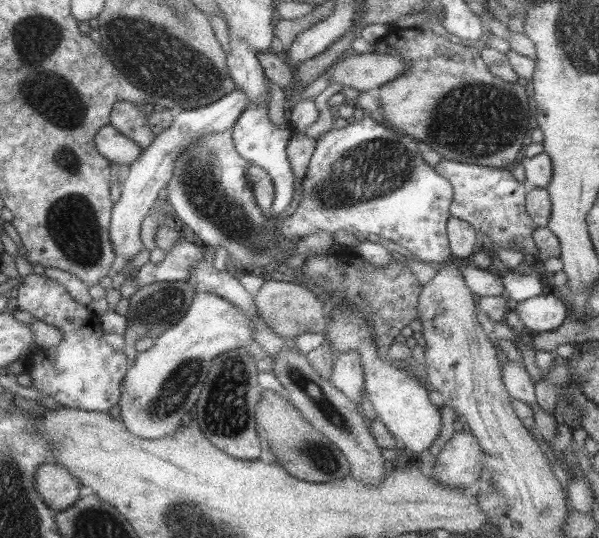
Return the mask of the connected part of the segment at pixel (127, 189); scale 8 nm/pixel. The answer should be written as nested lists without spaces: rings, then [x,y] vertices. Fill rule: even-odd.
[[[234,88],[204,107],[175,110],[169,127],[155,135],[150,145],[141,152],[142,155],[127,165],[127,177],[119,183],[120,197],[112,204],[108,230],[114,254],[121,256],[125,261],[131,261],[133,256],[143,248],[139,240],[139,226],[150,208],[162,195],[172,175],[173,161],[177,155],[187,148],[188,144],[204,134],[231,130],[233,123],[247,103],[247,97]]]

